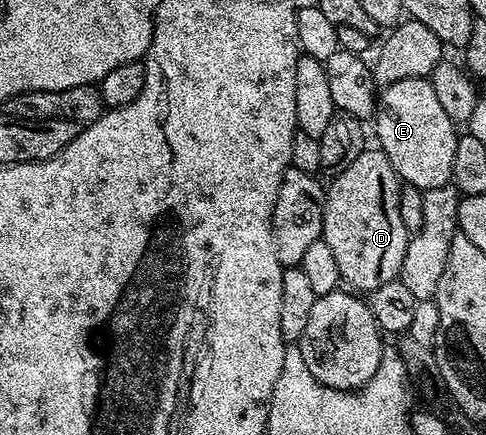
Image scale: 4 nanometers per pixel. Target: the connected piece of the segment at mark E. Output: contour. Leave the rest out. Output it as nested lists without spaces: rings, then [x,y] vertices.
[[[400,78],[400,82],[385,85],[376,100],[373,124],[374,132],[378,135],[377,147],[388,158],[392,170],[398,175],[402,184],[411,184],[425,190],[451,183],[452,162],[456,162],[456,142],[460,132],[452,122],[452,118],[448,118],[448,114],[440,106],[429,79]]]

